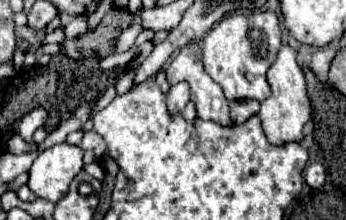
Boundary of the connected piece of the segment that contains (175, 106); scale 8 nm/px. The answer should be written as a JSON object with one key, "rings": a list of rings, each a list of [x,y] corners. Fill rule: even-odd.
{"rings":[[[185,82],[173,84],[169,90],[169,98],[167,98],[169,112],[173,112],[173,114],[181,112],[187,102],[189,102],[189,84],[185,84]]]}

